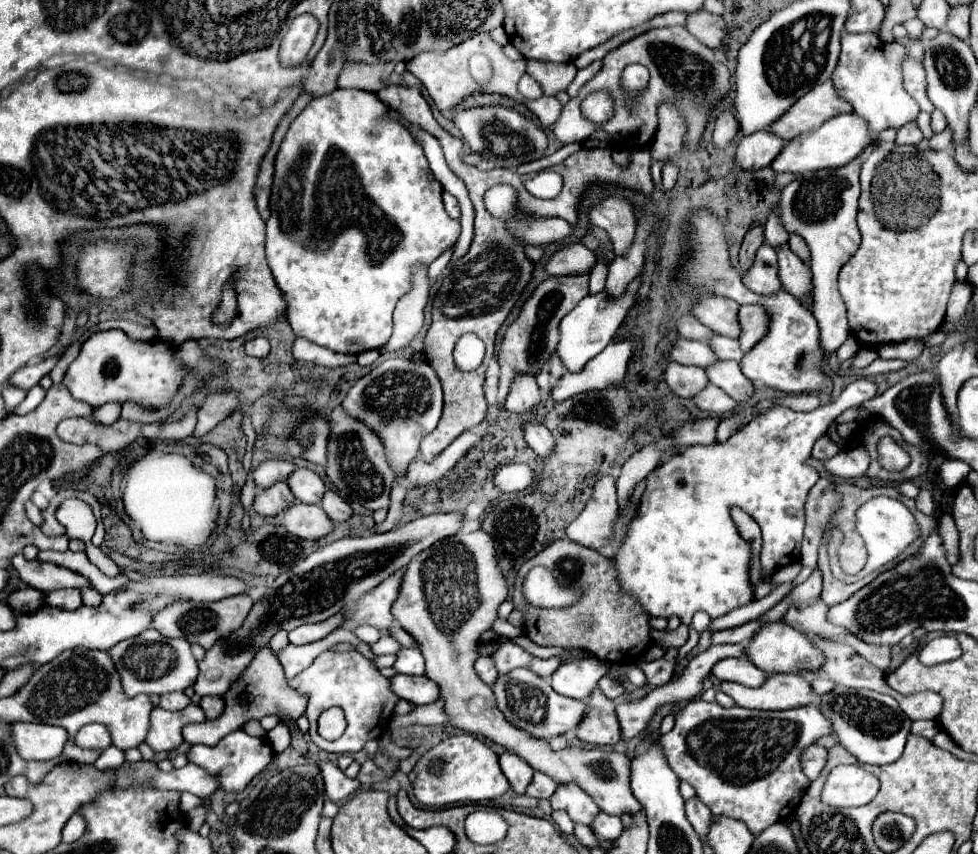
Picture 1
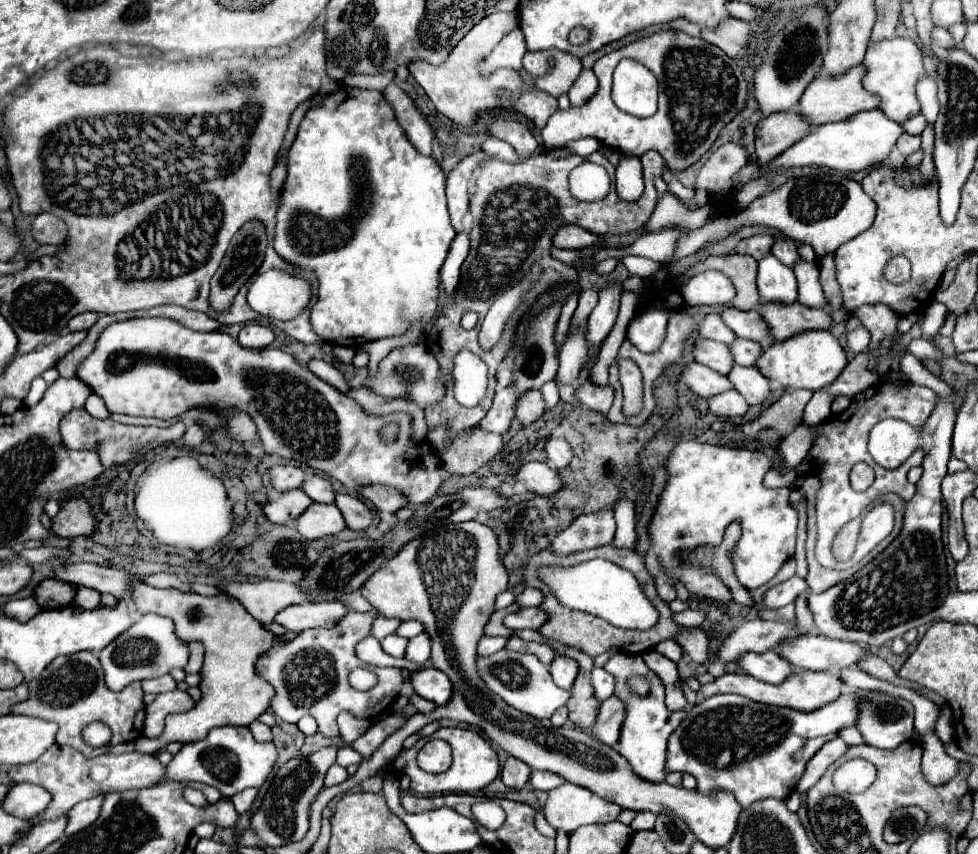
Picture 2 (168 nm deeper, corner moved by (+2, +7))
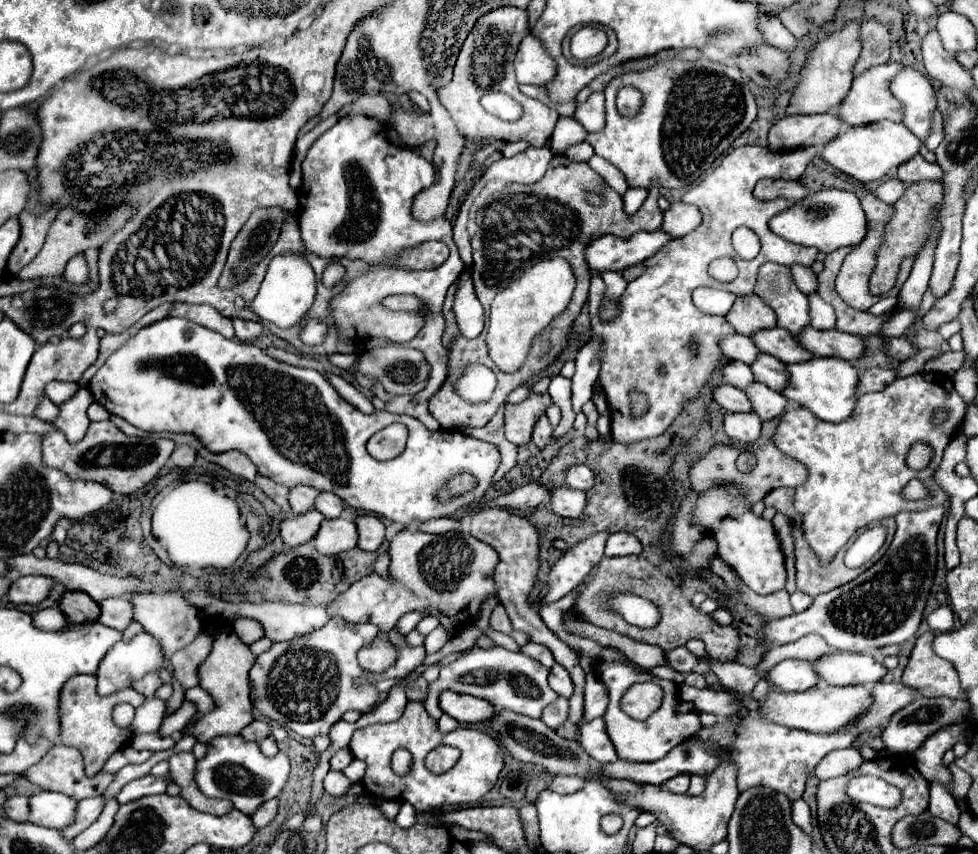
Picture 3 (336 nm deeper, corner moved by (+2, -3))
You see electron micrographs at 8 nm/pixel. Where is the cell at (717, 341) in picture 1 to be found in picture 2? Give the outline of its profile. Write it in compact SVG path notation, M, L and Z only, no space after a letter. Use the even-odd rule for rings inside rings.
M737 338L731 344L731 352L735 356L735 362L741 366L757 366L757 358L761 356L761 350L763 350L763 346L753 340Z

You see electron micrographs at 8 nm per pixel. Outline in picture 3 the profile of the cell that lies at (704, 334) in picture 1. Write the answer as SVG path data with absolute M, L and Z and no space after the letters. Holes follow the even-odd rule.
M743 334L725 336L725 340L721 338L719 342L721 342L719 346L721 346L723 356L729 358L729 360L741 360L745 364L751 364L757 358L757 354L759 354L759 350L751 342L751 338L743 336Z

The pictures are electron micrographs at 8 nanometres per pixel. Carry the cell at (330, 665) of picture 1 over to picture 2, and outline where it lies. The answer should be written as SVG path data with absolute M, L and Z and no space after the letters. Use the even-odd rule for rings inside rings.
M347 612L345 618L341 618L341 622L337 622L333 628L305 630L291 642L275 642L271 650L267 650L255 664L255 672L275 688L275 696L269 702L273 714L285 722L299 722L303 714L309 714L317 720L321 734L339 736L335 718L341 710L349 710L361 718L375 718L385 712L401 692L401 670L363 664L355 654L355 646L371 634L375 618L375 612ZM357 666L373 670L379 678L377 686L367 692L353 690L347 676Z

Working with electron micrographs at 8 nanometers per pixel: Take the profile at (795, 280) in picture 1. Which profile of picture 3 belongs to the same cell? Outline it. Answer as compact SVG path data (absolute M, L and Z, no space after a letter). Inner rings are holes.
M809 294L809 316L811 316L811 326L817 330L835 328L833 308L825 304L817 294Z

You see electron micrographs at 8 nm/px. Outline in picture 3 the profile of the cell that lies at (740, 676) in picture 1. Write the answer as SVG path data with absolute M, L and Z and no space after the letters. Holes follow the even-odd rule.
M783 660L769 670L769 684L783 692L803 692L819 684L811 662L805 660Z

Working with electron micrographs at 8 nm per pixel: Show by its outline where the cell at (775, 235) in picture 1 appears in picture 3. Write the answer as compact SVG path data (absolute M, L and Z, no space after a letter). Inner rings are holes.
M793 264L793 266L789 266L789 270L791 270L791 276L793 276L797 288L803 294L813 294L815 292L815 288L817 288L817 276L813 274L813 270L809 266Z

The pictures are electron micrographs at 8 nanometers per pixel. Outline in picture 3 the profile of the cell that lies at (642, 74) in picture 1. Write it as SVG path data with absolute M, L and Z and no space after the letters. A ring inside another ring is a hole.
M621 88L617 92L617 110L621 116L635 116L643 106L643 94L637 88Z

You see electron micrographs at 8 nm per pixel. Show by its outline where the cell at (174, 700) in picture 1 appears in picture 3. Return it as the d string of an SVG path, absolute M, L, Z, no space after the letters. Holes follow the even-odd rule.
M149 674L149 676L133 682L133 688L137 692L141 692L143 696L153 696L161 688L161 684L163 684L163 680L157 674Z

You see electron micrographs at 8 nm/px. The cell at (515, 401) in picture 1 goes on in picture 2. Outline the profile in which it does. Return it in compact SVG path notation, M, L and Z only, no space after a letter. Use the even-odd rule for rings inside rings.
M531 390L527 394L523 394L519 400L517 400L517 418L529 426L533 422L537 422L543 412L545 412L545 402L543 402L543 396L539 390Z

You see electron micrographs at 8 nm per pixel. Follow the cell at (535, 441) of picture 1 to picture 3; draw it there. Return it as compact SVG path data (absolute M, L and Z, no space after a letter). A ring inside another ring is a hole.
M573 464L565 470L565 482L577 490L589 490L593 486L593 472L585 464Z

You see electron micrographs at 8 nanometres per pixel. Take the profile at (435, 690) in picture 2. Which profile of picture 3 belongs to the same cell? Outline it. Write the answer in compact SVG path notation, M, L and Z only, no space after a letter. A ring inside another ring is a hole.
M451 690L441 692L439 708L451 718L455 718L457 722L467 722L467 724L489 720L489 716L493 716L495 712L493 704L481 698L473 698L469 694L457 694Z

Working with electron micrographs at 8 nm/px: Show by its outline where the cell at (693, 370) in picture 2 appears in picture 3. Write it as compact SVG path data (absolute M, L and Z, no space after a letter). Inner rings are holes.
M721 384L713 388L713 400L725 408L727 412L751 412L751 404L743 390L733 388L729 384Z

